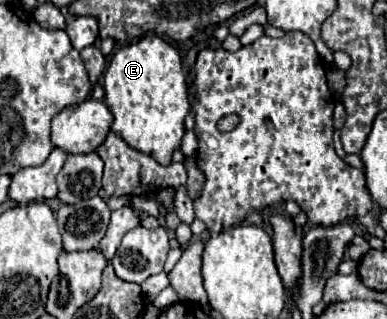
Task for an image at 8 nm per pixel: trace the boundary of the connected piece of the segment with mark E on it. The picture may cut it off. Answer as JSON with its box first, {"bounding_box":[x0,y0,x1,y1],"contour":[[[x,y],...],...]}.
{"bounding_box":[103,34,191,166],"contour":[[[147,34],[139,42],[117,50],[103,76],[103,88],[105,104],[115,118],[111,130],[131,148],[153,156],[161,166],[169,166],[173,148],[181,146],[183,120],[191,110],[179,52],[157,34]]]}

